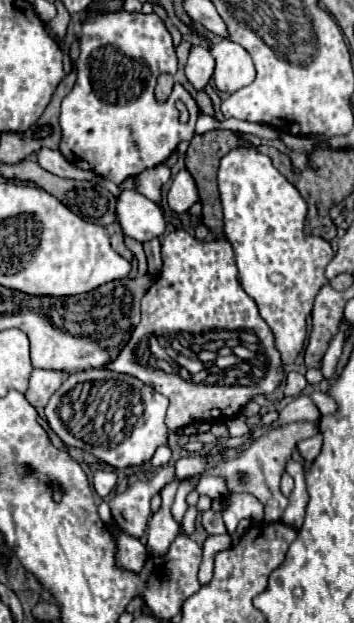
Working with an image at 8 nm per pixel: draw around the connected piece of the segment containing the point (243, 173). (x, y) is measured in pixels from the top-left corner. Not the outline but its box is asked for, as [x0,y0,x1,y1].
[219,148,335,364]

